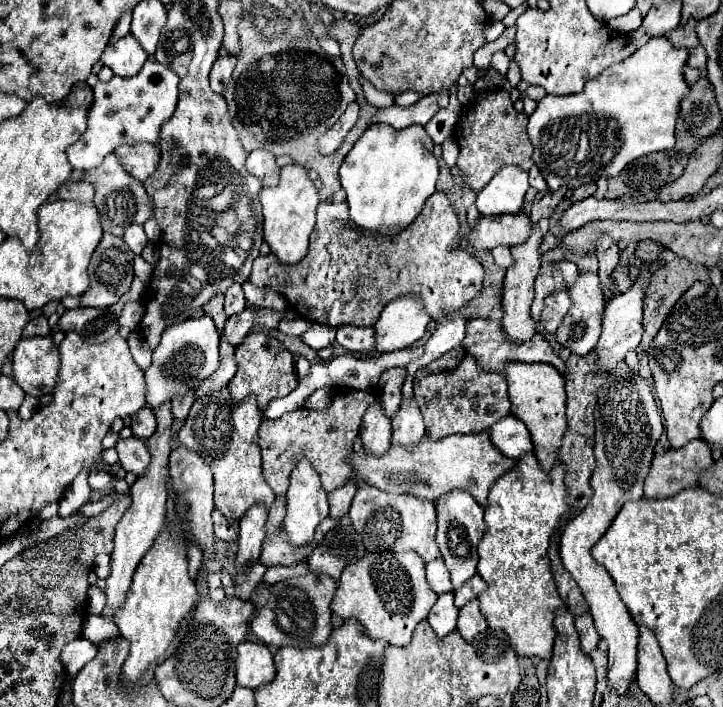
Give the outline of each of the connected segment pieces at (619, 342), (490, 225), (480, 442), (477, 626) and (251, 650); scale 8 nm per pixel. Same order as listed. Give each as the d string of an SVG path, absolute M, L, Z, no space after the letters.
M648 270L642 272L642 276L636 280L636 284L624 292L618 294L616 298L612 298L606 308L604 308L604 316L602 316L602 334L600 340L594 348L598 360L596 360L596 370L612 370L616 362L624 360L628 350L634 350L640 344L642 338L642 298L644 298L644 286L648 284Z
M504 214L496 218L480 218L468 234L468 242L474 250L494 250L498 246L518 246L528 238L530 218L528 214Z
M488 432L468 436L456 434L444 440L432 440L430 436L424 436L412 450L406 450L400 444L392 444L390 450L382 456L372 452L350 452L352 482L356 484L370 484L384 492L412 494L430 502L454 488L462 488L468 490L480 506L486 506L486 496L492 482L496 482L496 478L508 472L514 464L516 460L504 458L492 446Z
M470 600L462 610L460 610L460 616L458 616L458 624L456 624L456 630L462 634L462 638L466 642L472 642L476 634L480 632L486 632L486 620L484 616L480 614L478 610L478 600Z
M242 642L238 646L236 658L236 680L238 686L258 688L272 682L274 678L274 660L270 650L260 642Z

